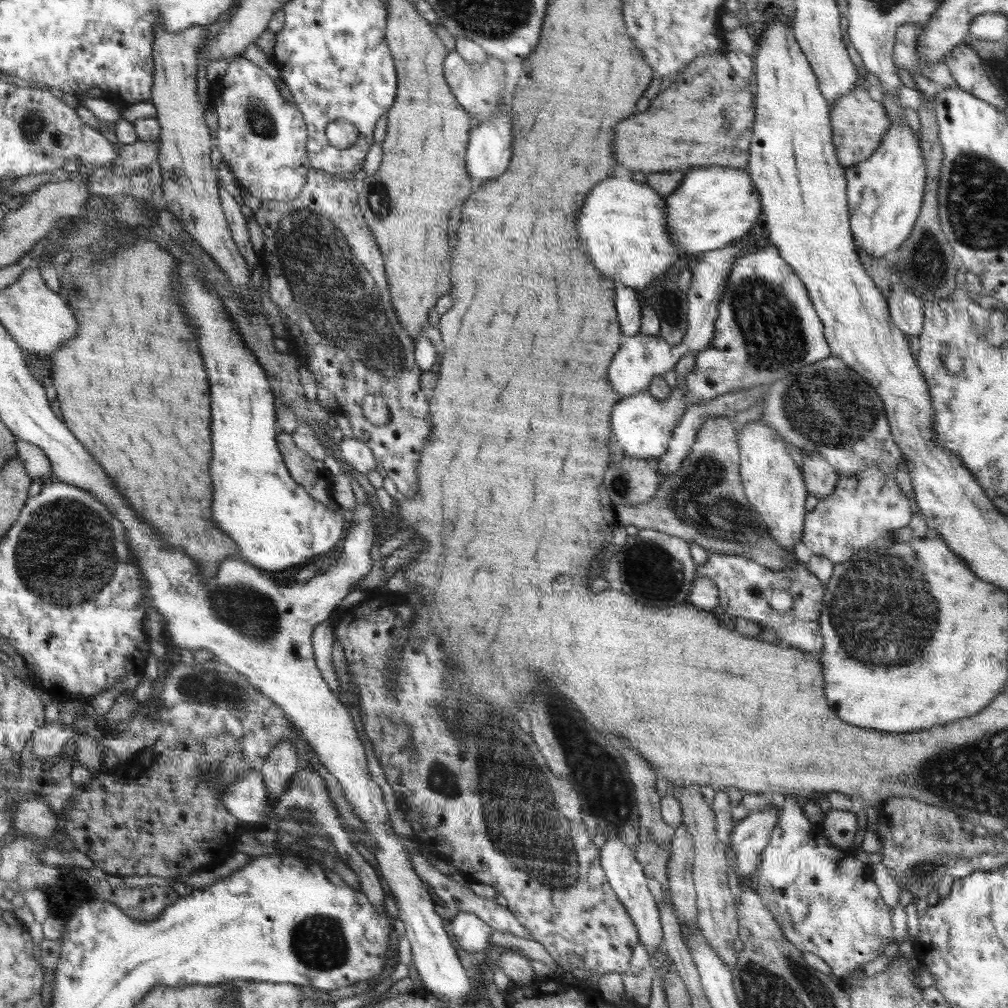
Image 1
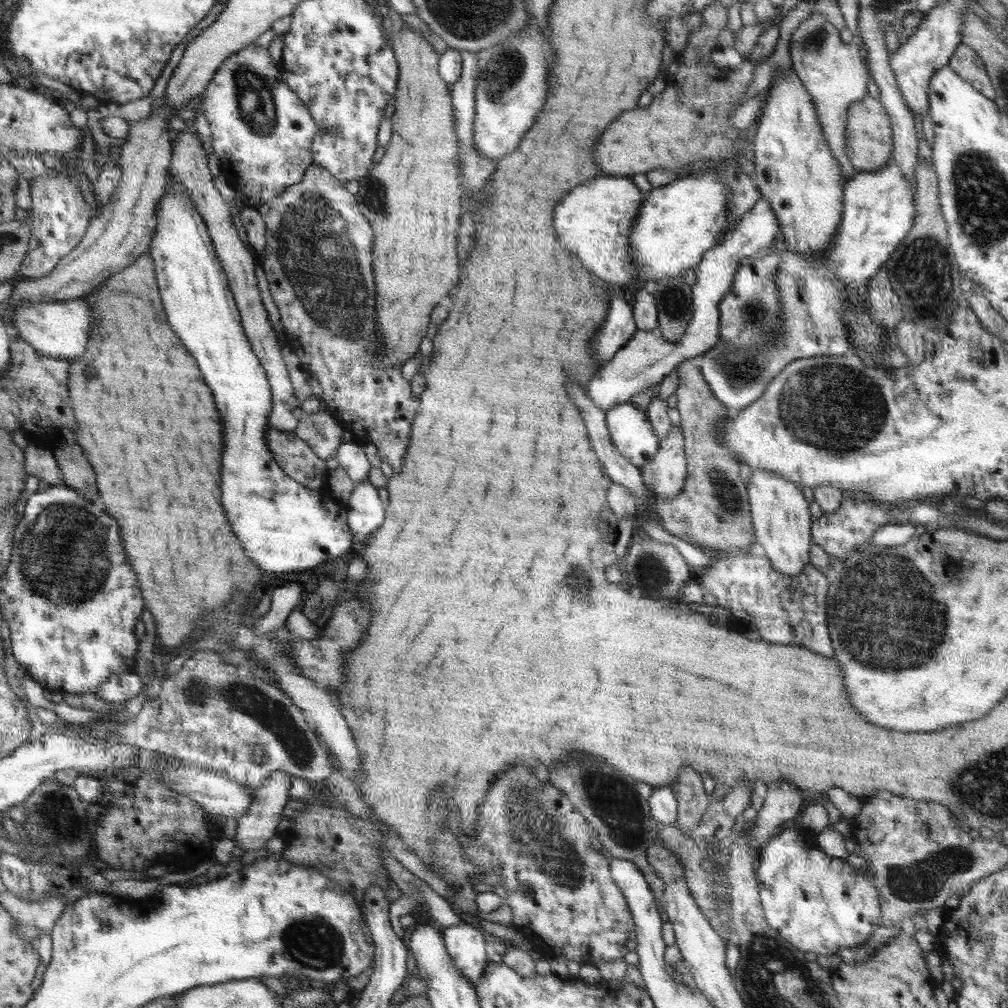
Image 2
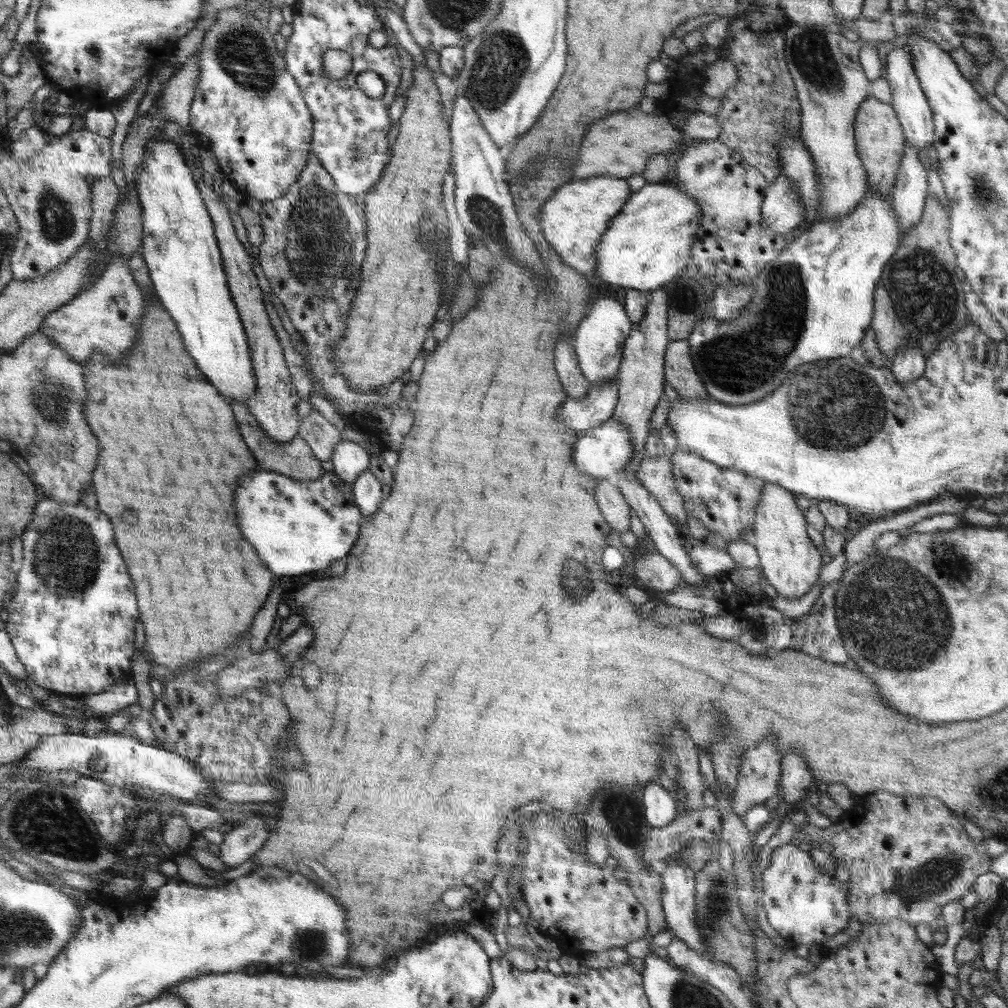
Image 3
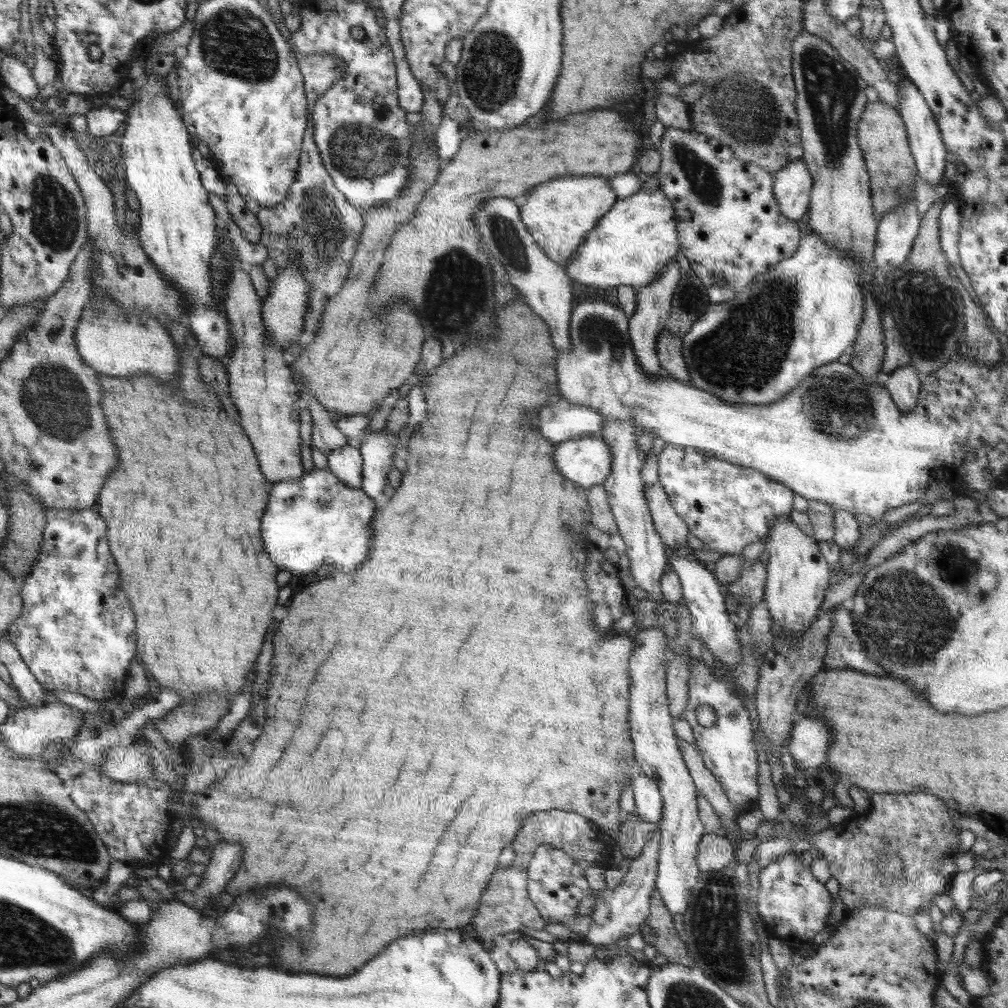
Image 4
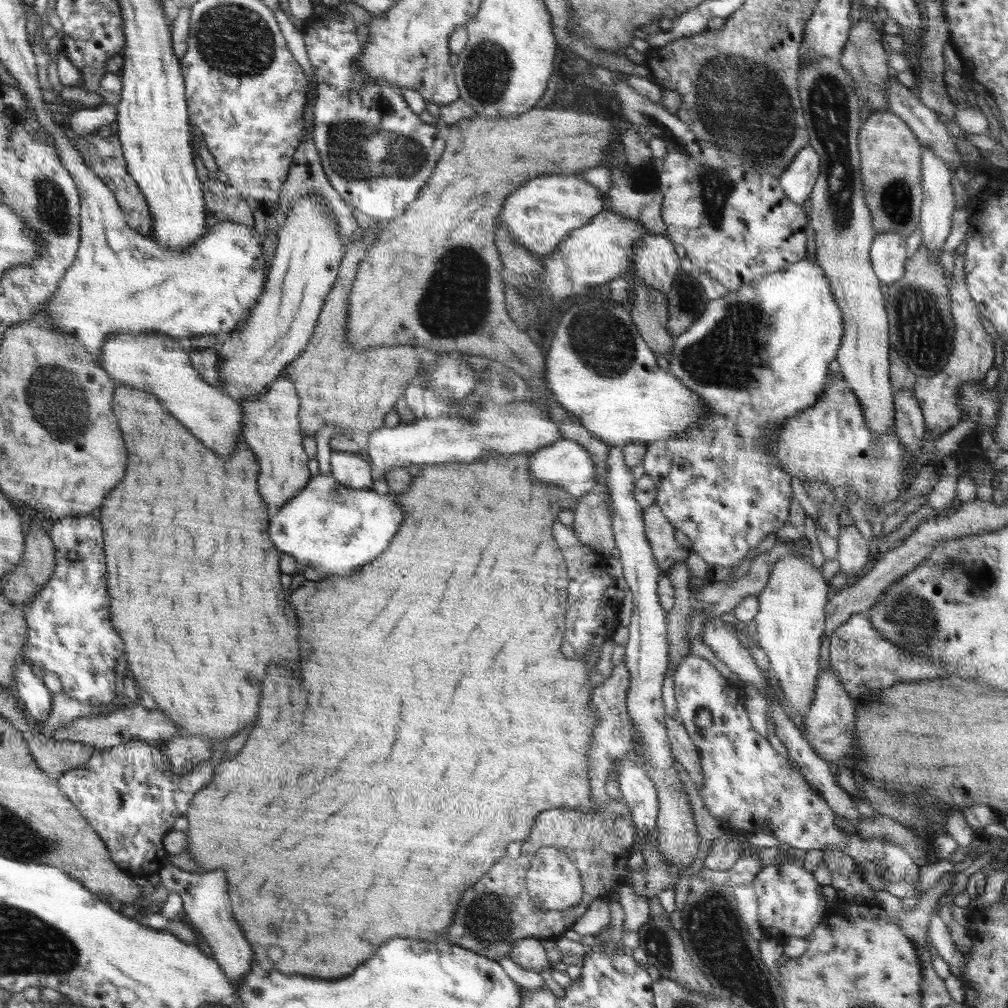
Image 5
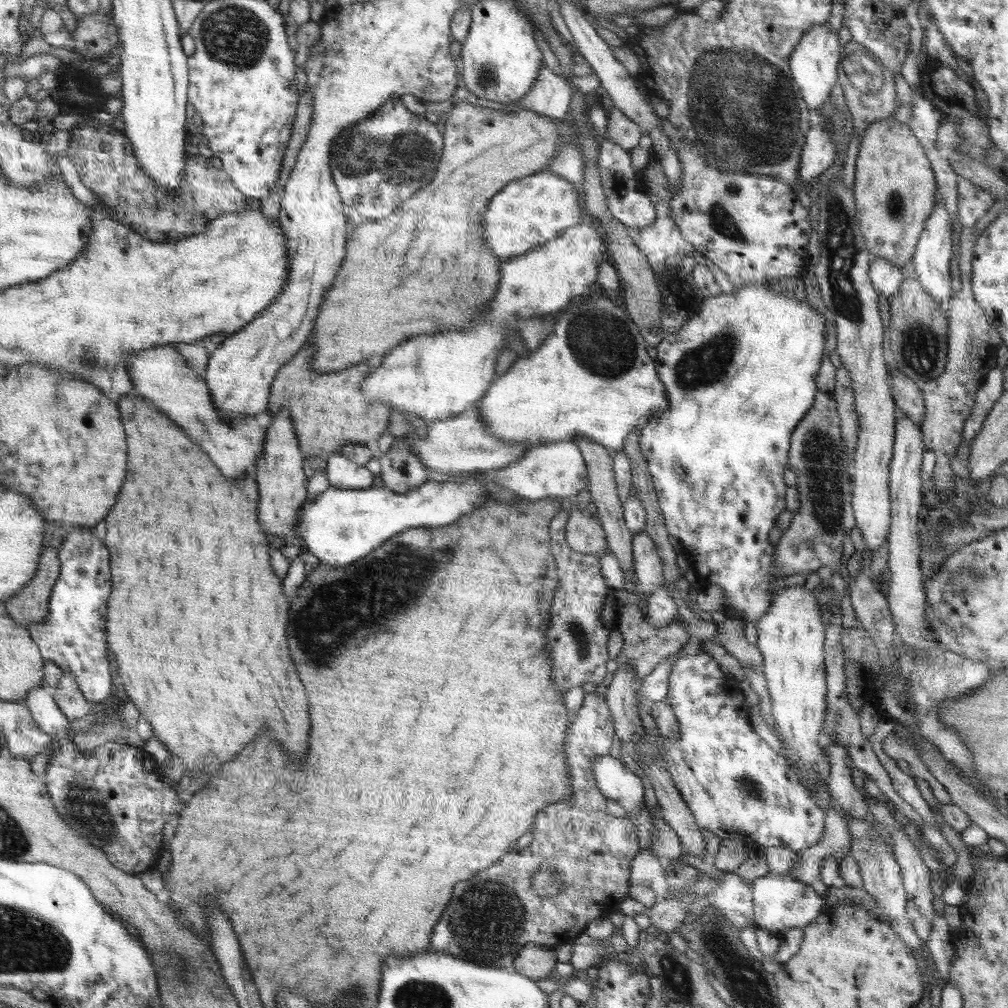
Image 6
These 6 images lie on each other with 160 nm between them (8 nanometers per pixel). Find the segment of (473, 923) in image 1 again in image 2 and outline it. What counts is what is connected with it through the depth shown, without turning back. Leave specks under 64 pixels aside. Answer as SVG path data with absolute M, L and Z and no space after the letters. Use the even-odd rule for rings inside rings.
M461 922L445 928L445 946L455 967L472 984L476 984L486 968L484 936L470 923Z

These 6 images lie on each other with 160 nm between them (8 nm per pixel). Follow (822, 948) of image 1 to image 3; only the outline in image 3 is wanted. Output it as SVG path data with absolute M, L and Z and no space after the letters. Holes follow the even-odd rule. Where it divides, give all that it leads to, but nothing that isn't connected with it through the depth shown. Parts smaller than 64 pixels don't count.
M788 843L775 848L771 854L770 866L763 871L761 877L761 902L768 924L792 948L800 944L808 948L824 945L827 938L842 932L854 920L847 901L848 882L841 883L834 876L820 872L812 855L804 851L802 846Z

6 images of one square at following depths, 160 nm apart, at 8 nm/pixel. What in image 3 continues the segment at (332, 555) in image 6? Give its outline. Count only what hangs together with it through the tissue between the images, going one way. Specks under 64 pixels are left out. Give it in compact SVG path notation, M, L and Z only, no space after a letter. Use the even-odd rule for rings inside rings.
M261 467L246 476L246 480L242 480L242 488L238 488L238 516L242 516L242 532L246 532L246 540L250 540L250 544L262 552L262 560L274 568L274 574L282 576L328 570L334 560L353 551L352 546L356 546L359 540L360 518L364 518L354 499L352 484L346 483L332 471L325 471L318 480L298 481Z

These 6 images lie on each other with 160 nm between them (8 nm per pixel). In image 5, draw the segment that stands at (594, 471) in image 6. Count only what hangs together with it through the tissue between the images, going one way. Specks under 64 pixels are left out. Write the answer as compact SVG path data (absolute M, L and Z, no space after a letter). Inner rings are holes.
M534 108L529 111L523 112L514 118L490 118L488 116L475 115L470 119L462 119L456 124L449 126L448 131L445 131L445 152L441 154L441 160L437 163L436 170L433 171L432 178L425 184L424 190L420 192L420 195L407 207L404 214L401 214L394 220L389 220L382 224L380 227L379 235L369 248L370 256L366 256L362 268L360 266L357 270L357 278L353 284L351 293L349 294L349 324L346 340L349 341L350 346L355 351L364 351L366 348L374 347L393 347L393 346L406 346L414 345L418 346L424 353L438 353L448 352L452 353L452 350L460 350L460 353L476 354L476 356L492 356L496 360L502 360L502 364L510 366L516 374L520 374L520 378L528 384L528 388L532 390L532 396L536 400L541 400L541 404L547 407L548 415L550 419L559 426L560 432L563 437L575 440L578 444L581 444L592 457L592 460L596 465L597 472L597 489L600 490L600 494L603 496L609 512L611 514L611 504L609 504L609 494L607 494L607 486L605 486L605 480L607 475L607 458L608 458L608 444L599 439L598 435L590 432L587 428L583 427L582 422L578 420L577 416L574 416L572 412L564 410L556 398L552 396L552 392L547 391L546 386L546 370L544 370L544 356L540 354L540 350L536 348L536 344L526 336L522 334L516 324L510 320L508 314L506 314L506 306L504 306L504 294L502 294L502 256L497 248L496 233L494 230L497 228L496 220L500 215L501 209L505 205L505 201L509 199L512 192L516 191L524 183L528 183L529 180L538 178L546 174L564 174L574 175L583 170L594 168L596 166L603 166L606 164L608 158L610 158L610 150L612 150L612 144L618 140L616 136L616 130L612 128L612 124L608 119L600 113L588 113L576 110L564 110L554 108Z

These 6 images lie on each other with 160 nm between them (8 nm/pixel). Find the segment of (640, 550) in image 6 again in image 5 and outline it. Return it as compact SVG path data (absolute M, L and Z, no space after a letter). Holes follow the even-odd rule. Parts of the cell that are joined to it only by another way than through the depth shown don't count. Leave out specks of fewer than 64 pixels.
M656 502L643 510L642 518L646 542L652 548L652 556L658 563L658 570L662 577L667 574L674 563L684 562L690 550L682 548L682 545L676 542L675 526L664 516Z

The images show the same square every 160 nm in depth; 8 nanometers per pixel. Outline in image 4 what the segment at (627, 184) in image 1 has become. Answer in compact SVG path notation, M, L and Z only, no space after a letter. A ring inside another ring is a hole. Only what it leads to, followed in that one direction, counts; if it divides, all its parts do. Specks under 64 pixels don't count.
M564 176L538 184L526 193L526 202L520 208L521 219L528 232L534 237L538 246L560 266L567 264L575 257L575 251L583 244L585 236L597 225L597 222L612 209L617 202L616 194L607 178L599 176Z

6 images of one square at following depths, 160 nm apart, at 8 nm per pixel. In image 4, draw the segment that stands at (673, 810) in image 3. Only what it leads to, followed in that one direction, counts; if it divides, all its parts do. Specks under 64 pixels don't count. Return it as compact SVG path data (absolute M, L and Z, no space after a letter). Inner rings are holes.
M635 773L629 780L628 786L634 793L636 816L644 822L659 824L663 815L663 798L658 785L646 775Z

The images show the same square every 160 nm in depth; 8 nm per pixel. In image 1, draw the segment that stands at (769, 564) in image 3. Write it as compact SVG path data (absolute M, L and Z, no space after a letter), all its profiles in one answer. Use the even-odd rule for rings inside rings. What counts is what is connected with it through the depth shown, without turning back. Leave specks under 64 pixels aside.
M760 421L747 423L737 433L739 448L739 473L743 489L749 503L759 512L768 531L771 532L774 544L784 550L792 550L802 542L805 502L807 488L803 481L803 473L790 457L785 442L779 439L775 430L765 427Z

